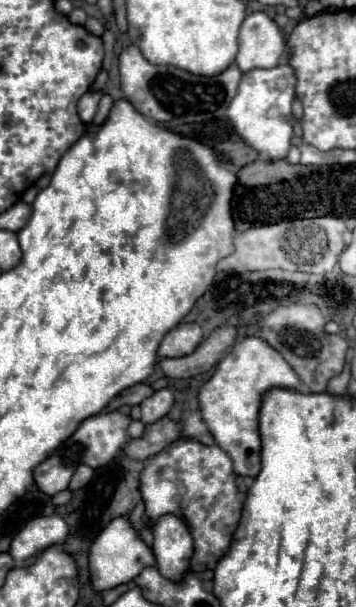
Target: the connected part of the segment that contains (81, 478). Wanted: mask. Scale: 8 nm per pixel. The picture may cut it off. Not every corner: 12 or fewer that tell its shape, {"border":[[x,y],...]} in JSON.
{"border":[[78,465],[70,489],[84,487],[92,479],[94,469]]}

